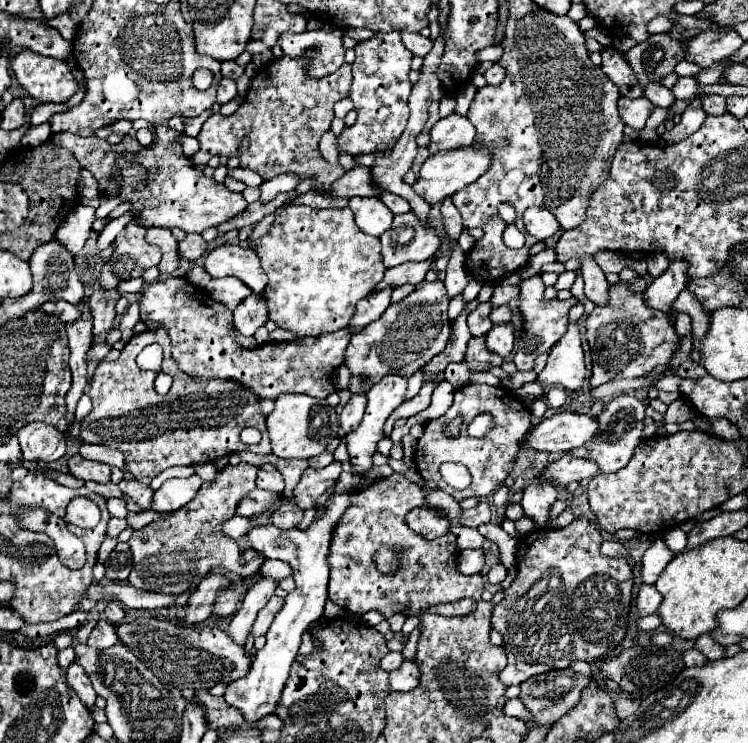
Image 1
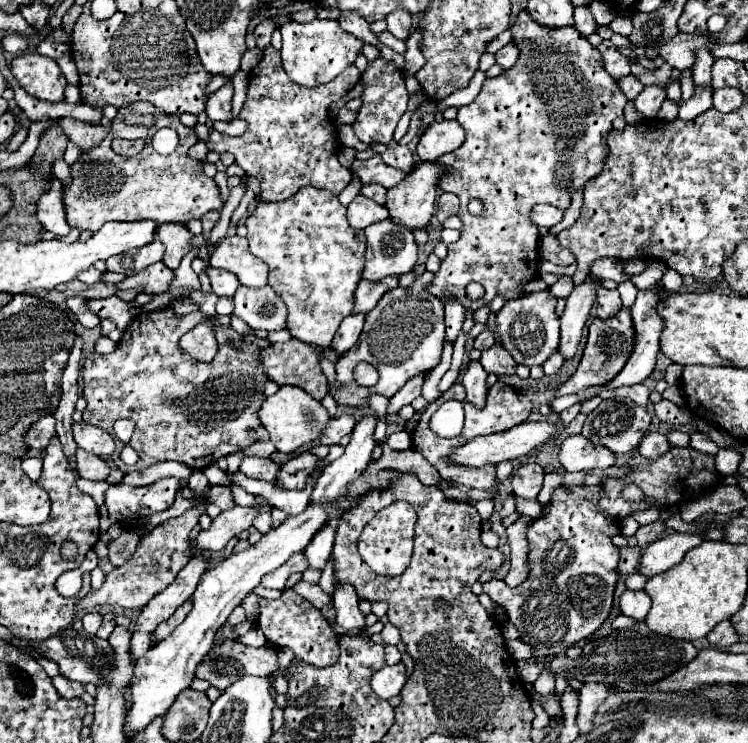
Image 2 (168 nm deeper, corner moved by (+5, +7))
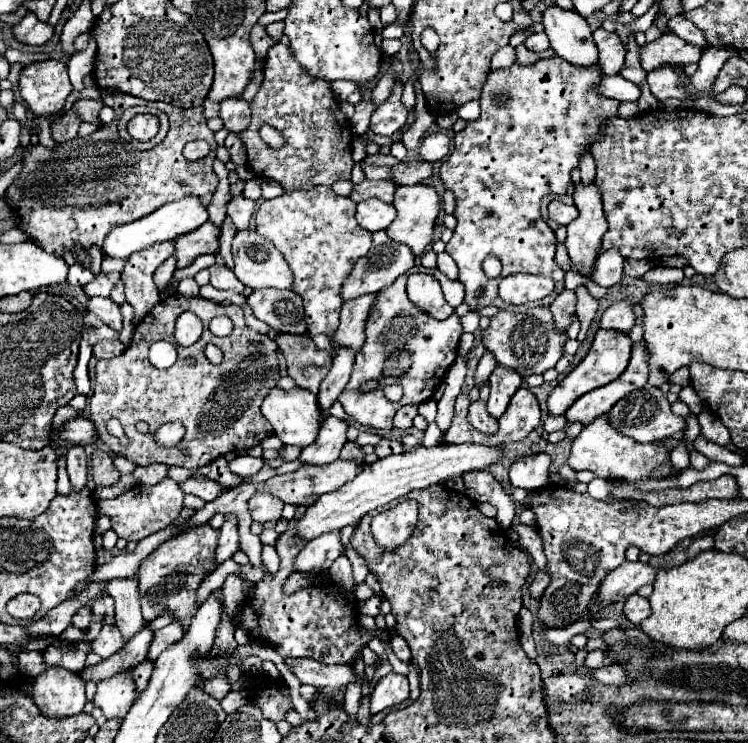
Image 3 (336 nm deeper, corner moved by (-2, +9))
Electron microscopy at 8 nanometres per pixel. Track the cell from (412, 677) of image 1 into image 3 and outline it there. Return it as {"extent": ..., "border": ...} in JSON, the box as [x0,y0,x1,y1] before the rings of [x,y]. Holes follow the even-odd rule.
{"extent":[371,672,409,714],"border":[[[389,672],[383,676],[371,694],[371,714],[381,712],[385,708],[391,708],[403,700],[409,698],[409,680],[403,674]]]}

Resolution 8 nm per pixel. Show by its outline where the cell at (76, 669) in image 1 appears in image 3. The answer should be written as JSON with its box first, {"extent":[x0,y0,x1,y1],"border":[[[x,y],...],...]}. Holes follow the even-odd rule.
{"extent":[31,666,87,716],"border":[[[53,666],[45,674],[33,678],[31,686],[35,692],[35,702],[43,708],[43,712],[51,712],[51,716],[79,714],[87,702],[85,682],[79,672],[59,666]]]}

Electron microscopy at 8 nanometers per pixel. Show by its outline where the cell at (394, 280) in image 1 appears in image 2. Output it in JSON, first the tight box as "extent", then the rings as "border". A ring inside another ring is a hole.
{"extent":[354,276,398,314],"border":[[[388,276],[380,282],[366,282],[362,280],[354,292],[354,314],[366,314],[370,312],[378,300],[382,298],[384,292],[392,290],[394,286],[398,286],[398,276]]]}

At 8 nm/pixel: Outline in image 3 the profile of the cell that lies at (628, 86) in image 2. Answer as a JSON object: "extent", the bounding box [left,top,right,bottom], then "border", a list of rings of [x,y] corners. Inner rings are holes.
{"extent":[601,76,641,102],"border":[[[603,76],[601,84],[601,94],[607,98],[615,98],[615,100],[629,100],[629,102],[637,102],[641,96],[641,88],[629,80],[625,80],[623,76]]]}

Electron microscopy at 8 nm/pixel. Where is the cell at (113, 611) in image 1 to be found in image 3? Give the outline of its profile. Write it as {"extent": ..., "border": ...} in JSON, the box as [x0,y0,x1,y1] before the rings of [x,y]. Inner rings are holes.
{"extent":[91,624,123,658],"border":[[[105,624],[99,632],[99,636],[93,640],[91,652],[99,654],[101,658],[109,658],[115,652],[119,652],[121,646],[123,646],[123,638],[119,636],[119,630],[115,628],[115,624]]]}

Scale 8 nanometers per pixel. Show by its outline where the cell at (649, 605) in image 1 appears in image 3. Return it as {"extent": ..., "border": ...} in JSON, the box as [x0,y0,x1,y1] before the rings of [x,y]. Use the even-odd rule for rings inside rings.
{"extent":[623,594,651,626],"border":[[[635,594],[635,596],[629,596],[629,598],[625,600],[623,610],[625,610],[627,620],[629,620],[631,624],[639,626],[639,624],[641,624],[641,622],[651,614],[651,604],[649,604],[647,598]]]}

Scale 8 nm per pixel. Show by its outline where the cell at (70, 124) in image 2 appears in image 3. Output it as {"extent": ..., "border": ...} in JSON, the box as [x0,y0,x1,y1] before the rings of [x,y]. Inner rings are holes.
{"extent":[73,100,103,126],"border":[[[77,100],[73,104],[73,110],[79,114],[79,118],[83,122],[91,122],[95,126],[101,126],[101,120],[99,120],[101,108],[103,108],[103,104],[97,100]]]}

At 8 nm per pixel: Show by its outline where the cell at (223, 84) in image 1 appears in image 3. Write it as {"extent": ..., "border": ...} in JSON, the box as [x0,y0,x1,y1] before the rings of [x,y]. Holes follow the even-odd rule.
{"extent":[219,98,251,132],"border":[[[227,98],[221,102],[219,118],[223,120],[225,128],[229,128],[229,132],[241,132],[251,122],[249,104],[243,98]]]}

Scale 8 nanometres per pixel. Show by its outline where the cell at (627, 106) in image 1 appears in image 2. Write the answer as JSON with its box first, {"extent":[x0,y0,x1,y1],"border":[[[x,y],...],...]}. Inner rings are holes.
{"extent":[634,86,666,118],"border":[[[644,86],[640,96],[634,100],[636,110],[642,112],[648,118],[654,118],[666,100],[666,88],[664,86]]]}

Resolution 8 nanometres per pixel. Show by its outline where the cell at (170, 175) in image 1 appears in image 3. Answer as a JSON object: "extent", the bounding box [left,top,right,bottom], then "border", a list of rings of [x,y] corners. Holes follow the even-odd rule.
{"extent":[5,92,217,256],"border":[[[101,92],[107,106],[121,112],[135,104],[153,106],[163,110],[169,116],[169,132],[161,144],[151,150],[125,150],[127,144],[119,138],[117,128],[113,124],[97,128],[87,138],[75,138],[67,144],[57,144],[53,150],[43,146],[29,146],[23,154],[25,168],[9,188],[5,198],[19,214],[19,228],[37,244],[43,244],[47,252],[55,252],[63,256],[63,246],[69,250],[75,242],[79,242],[85,250],[91,244],[101,246],[103,236],[117,226],[139,220],[167,202],[177,202],[185,196],[195,196],[203,206],[209,206],[213,192],[217,188],[217,176],[211,168],[215,160],[215,150],[211,150],[201,160],[185,160],[179,152],[187,142],[207,140],[215,142],[213,132],[207,128],[201,106],[199,108],[179,108],[167,102],[149,104],[129,94],[121,92]],[[39,208],[95,208],[97,216],[71,216],[71,214],[37,214]]]}

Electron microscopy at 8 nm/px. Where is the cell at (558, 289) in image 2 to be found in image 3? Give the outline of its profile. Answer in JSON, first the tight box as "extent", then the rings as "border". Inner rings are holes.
{"extent":[549,290,577,330],"border":[[[563,290],[555,300],[553,304],[549,306],[551,308],[551,314],[555,318],[555,324],[565,330],[569,326],[569,318],[571,314],[575,314],[575,304],[577,304],[577,298],[575,298],[575,292],[573,290]]]}

